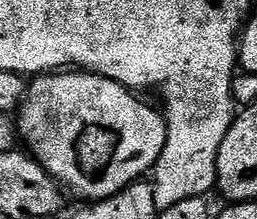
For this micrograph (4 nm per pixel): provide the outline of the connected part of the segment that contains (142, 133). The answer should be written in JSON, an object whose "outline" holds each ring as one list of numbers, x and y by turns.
{"outline":[[47,72,41,76,35,77,33,81,26,87,26,95,22,98,22,105,16,111,16,130,26,141,25,149,30,157,34,158,41,164,52,177,57,180,59,186,70,190,78,198,86,198,91,203,102,201,104,198,110,198,113,194,118,194,119,191,129,186,132,182,137,182,143,176,149,175,153,171,154,166,158,162,158,157,161,155,161,150,165,146,166,138,166,120,161,113,156,109,153,110,146,102,141,102,139,95,135,91,127,90,125,86,119,82,113,82,107,78,102,78,98,74,89,72]]}

